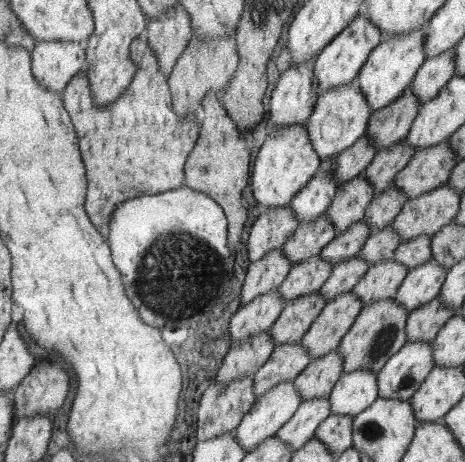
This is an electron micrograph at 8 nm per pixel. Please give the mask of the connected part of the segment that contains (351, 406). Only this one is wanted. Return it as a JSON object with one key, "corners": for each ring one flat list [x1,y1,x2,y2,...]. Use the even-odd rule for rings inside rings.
{"corners":[[369,369,344,373,329,397,331,413,353,415,355,418,366,411,378,398,378,373]]}

